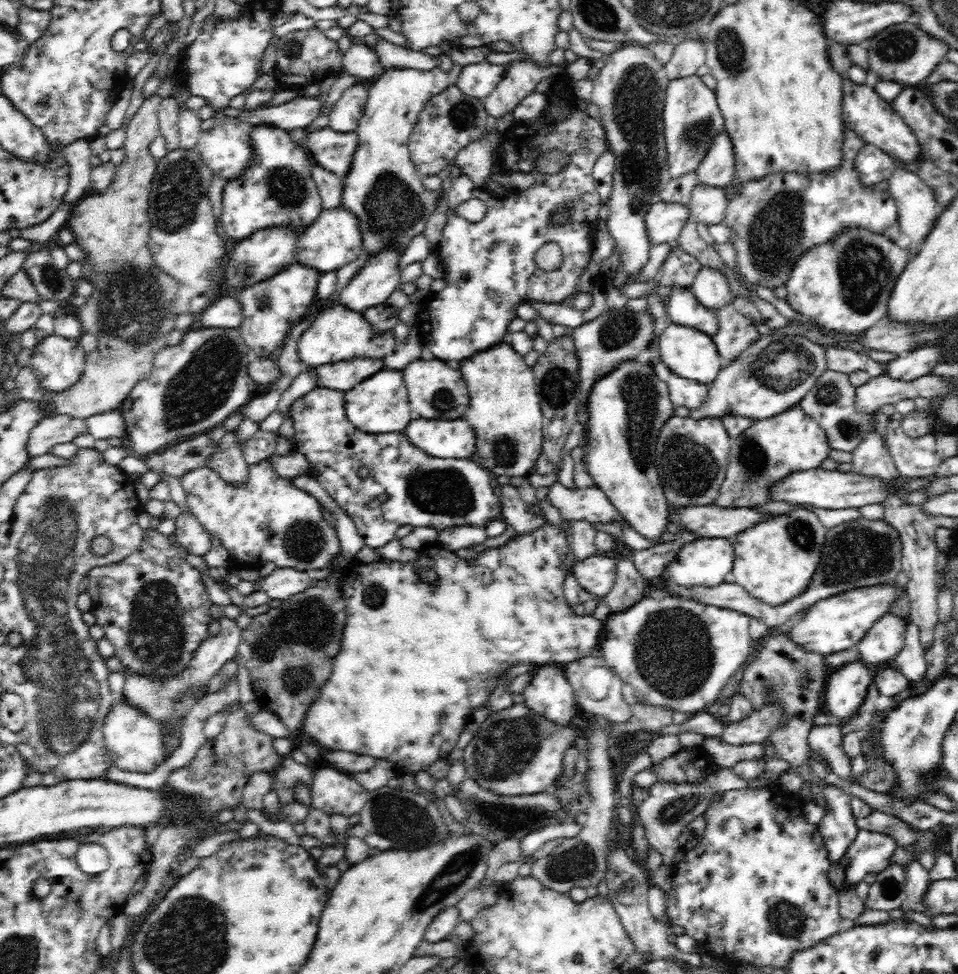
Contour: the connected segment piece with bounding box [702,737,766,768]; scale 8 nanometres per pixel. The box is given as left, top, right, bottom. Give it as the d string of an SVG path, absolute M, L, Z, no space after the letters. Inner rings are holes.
M705 737L702 746L711 755L712 762L724 768L732 768L742 761L766 758L762 743L736 746L718 741L716 737Z

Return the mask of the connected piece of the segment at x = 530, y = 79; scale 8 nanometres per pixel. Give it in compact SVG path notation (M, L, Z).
M514 61L506 72L506 78L498 84L490 96L483 99L486 112L494 118L502 118L513 110L530 94L536 90L536 85L544 78L554 79L561 72L560 69L547 65L546 68L538 64Z

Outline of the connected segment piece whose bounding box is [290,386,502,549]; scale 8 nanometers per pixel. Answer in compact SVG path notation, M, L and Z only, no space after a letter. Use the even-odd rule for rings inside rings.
M316 387L310 392L306 392L304 396L300 396L294 400L290 406L291 417L294 423L294 436L292 441L295 443L298 452L304 453L309 460L309 463L315 468L317 475L315 479L328 491L328 494L336 500L336 503L346 511L346 514L350 514L352 521L356 523L356 529L362 536L363 542L370 548L380 548L384 544L390 542L390 540L397 539L396 532L399 527L410 525L411 527L424 527L432 528L437 532L442 530L456 528L456 526L478 526L479 528L486 528L490 522L500 522L502 520L502 501L498 500L498 496L494 494L496 483L495 477L487 471L483 466L480 466L473 458L470 459L447 459L430 457L422 449L417 449L408 441L408 437L404 435L403 431L382 433L382 434L370 434L357 429L348 421L346 413L344 413L344 393L341 390L332 390L331 388Z

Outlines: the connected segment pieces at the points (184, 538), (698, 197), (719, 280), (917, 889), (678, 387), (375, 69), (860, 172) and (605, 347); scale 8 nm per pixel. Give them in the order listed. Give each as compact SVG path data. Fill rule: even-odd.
M182 512L175 524L174 537L188 553L204 557L204 554L210 552L212 536L192 513Z
M696 185L689 206L689 216L700 224L714 226L725 222L727 215L727 195L720 187Z
M701 266L690 288L696 299L710 309L720 308L734 298L730 291L729 278L721 270L711 266Z
M918 860L905 864L905 891L906 900L903 902L904 908L914 910L914 912L925 912L924 895L930 888L931 882L928 877L928 870L920 865Z
M671 373L665 383L668 387L668 396L676 406L685 406L687 409L694 410L708 396L708 385L690 381L674 373Z
M356 39L352 40L352 46L344 52L343 71L356 77L360 83L369 83L383 74L382 67L375 46L366 46L364 42L354 44Z
M866 143L854 160L854 170L860 185L875 186L882 180L888 180L897 164L892 156L875 145Z
M624 307L605 312L598 318L573 328L571 337L578 357L578 377L582 391L582 399L576 408L576 421L580 422L584 434L580 441L582 448L585 449L587 445L585 430L589 421L588 399L594 384L599 378L616 370L622 362L636 361L644 355L648 342L652 340L652 334L654 334L654 323L648 313L626 311Z

